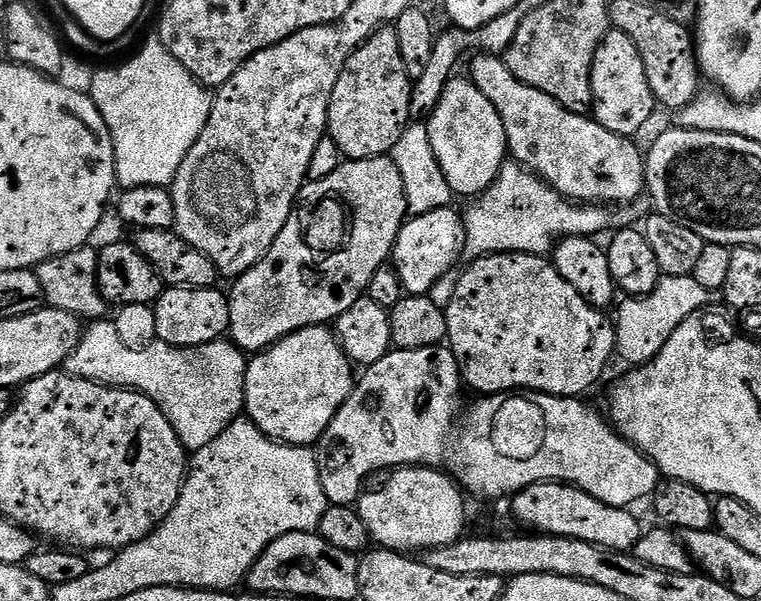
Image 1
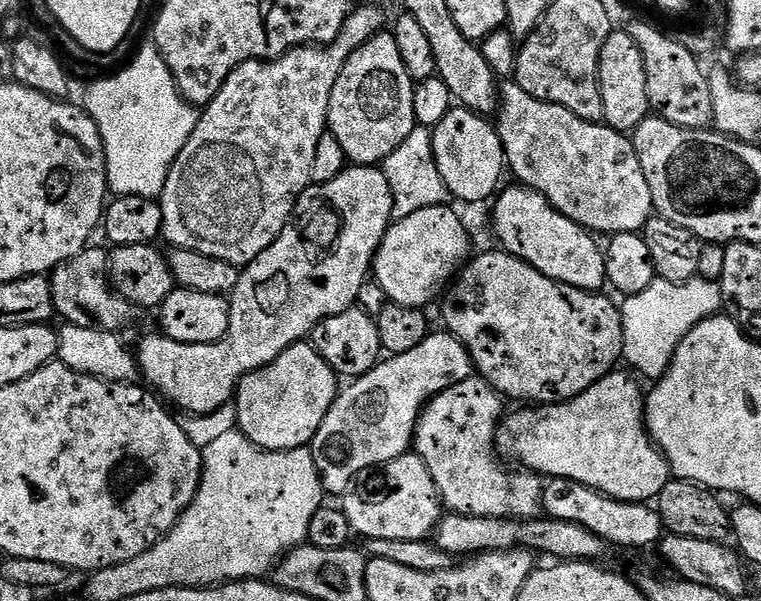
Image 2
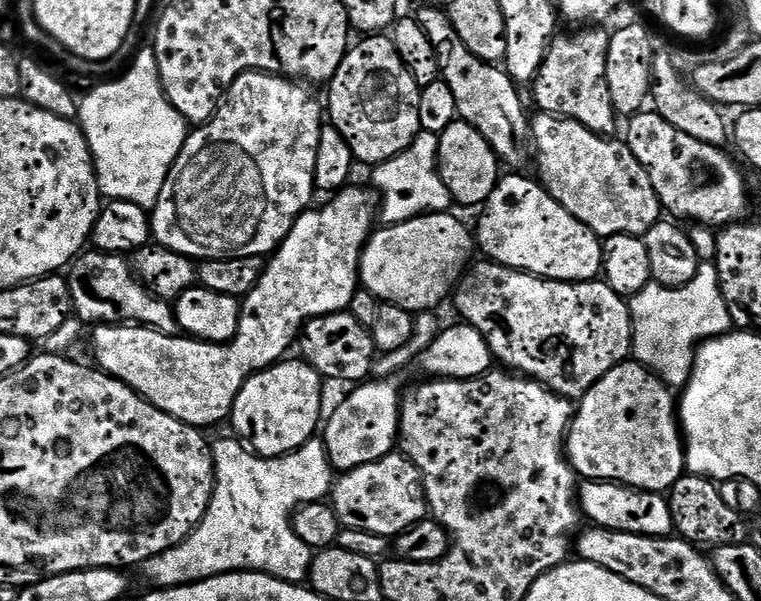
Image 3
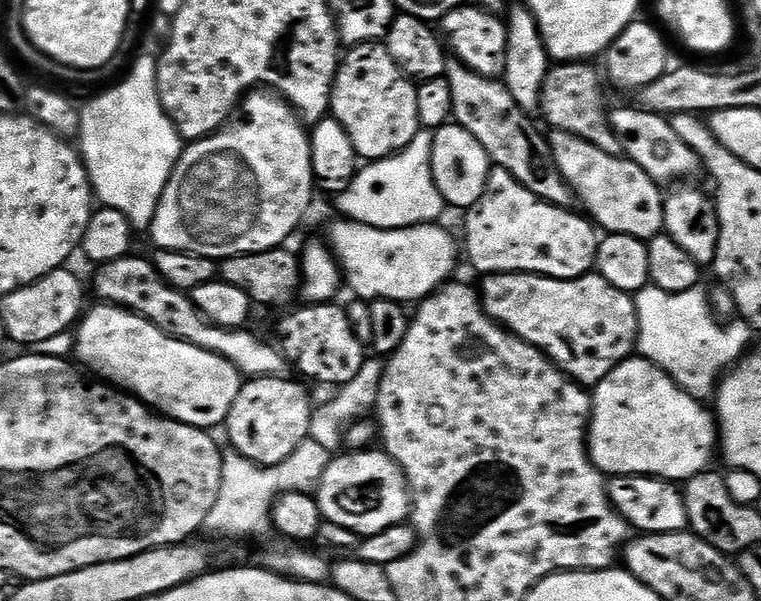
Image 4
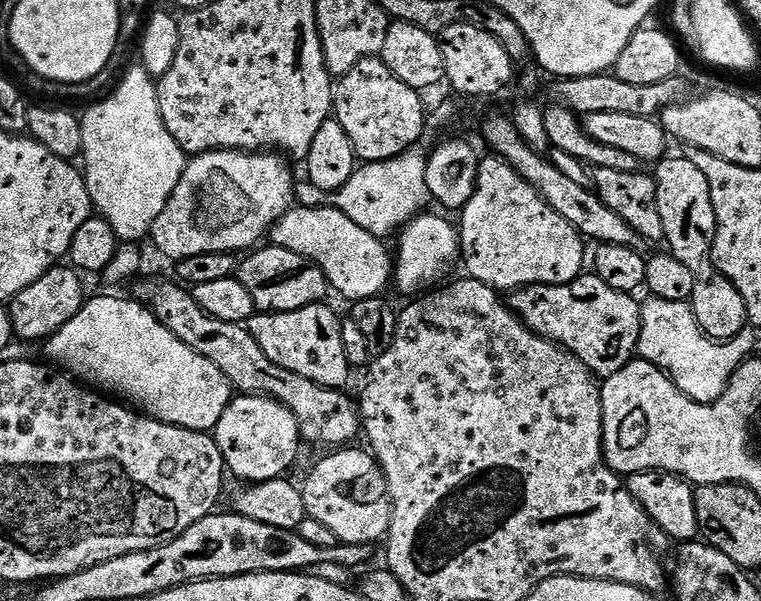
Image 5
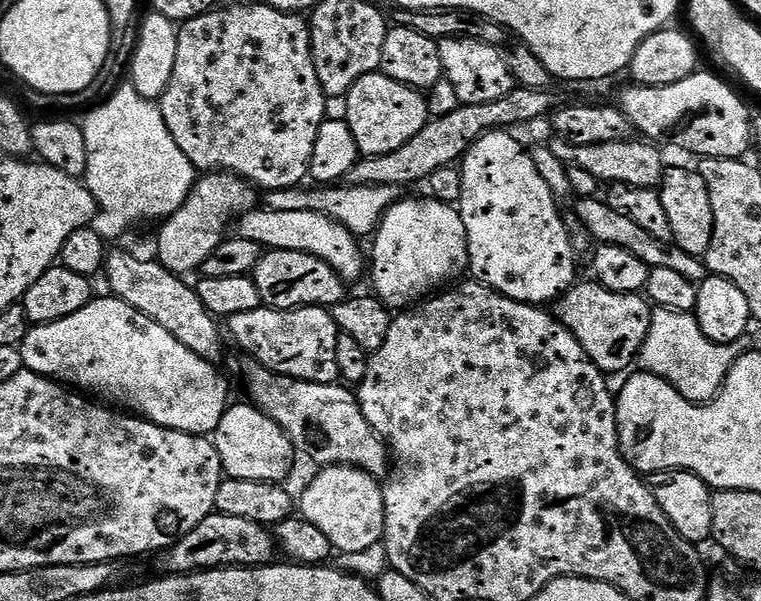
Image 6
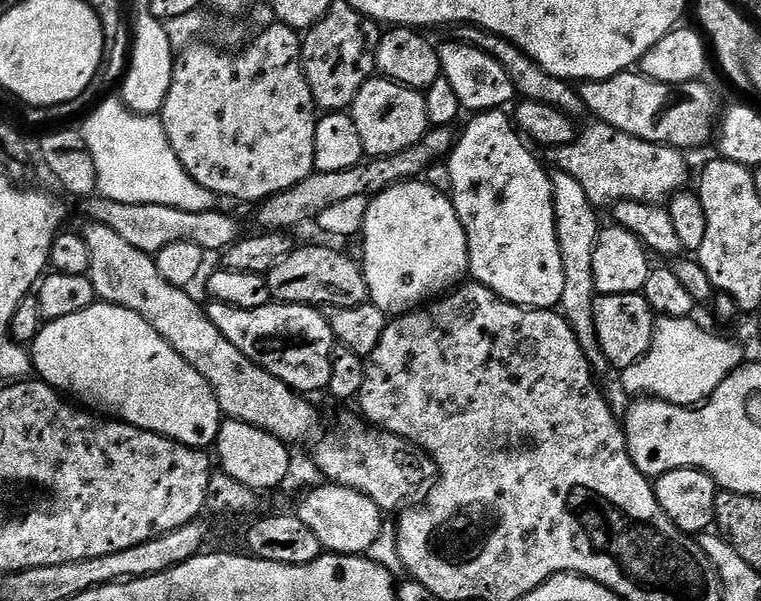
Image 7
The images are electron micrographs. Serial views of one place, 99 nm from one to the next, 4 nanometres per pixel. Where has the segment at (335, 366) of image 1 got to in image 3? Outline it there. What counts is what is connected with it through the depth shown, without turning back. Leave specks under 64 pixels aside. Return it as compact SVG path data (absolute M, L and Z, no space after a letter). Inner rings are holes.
M285 358L271 368L254 372L232 407L230 424L236 427L235 435L247 442L258 456L285 456L287 452L296 452L307 440L313 439L321 427L320 407L324 404L325 387L322 377L303 359L292 359Z

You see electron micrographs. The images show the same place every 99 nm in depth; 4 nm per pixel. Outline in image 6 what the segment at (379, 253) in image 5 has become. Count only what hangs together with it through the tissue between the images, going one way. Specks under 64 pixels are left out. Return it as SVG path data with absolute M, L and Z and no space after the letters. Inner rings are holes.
M265 207L264 212L253 210L245 212L238 221L238 235L246 238L250 242L259 244L264 250L298 250L306 254L314 254L328 263L346 282L356 280L366 272L366 256L360 253L361 241L352 235L352 232L342 226L330 216L323 216L321 212L311 212L310 210L274 210Z

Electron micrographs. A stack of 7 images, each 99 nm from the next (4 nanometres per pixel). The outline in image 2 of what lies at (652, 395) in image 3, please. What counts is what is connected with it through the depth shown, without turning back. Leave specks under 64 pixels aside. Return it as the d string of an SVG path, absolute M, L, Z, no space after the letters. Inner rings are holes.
M620 371L609 372L573 400L548 402L543 406L520 406L517 412L509 411L496 429L495 451L505 461L523 466L544 478L573 480L615 500L635 504L655 501L670 479L668 460L648 435L644 419L646 392L640 389L641 381L627 371Z

